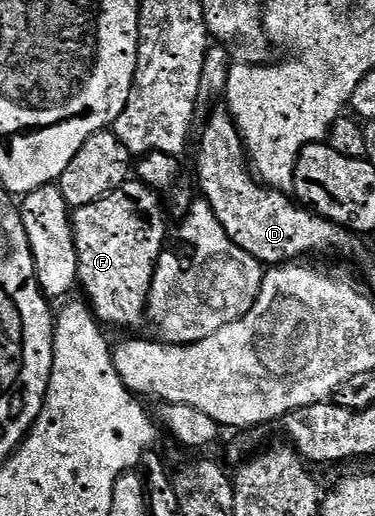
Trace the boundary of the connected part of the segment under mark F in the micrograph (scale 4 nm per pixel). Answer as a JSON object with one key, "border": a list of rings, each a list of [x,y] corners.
{"border":[[[123,188],[112,191],[107,198],[101,198],[92,204],[84,204],[73,211],[72,221],[79,258],[80,290],[86,293],[82,294],[90,309],[94,311],[95,318],[105,325],[136,328],[147,319],[152,280],[162,251],[168,245],[166,218],[162,215],[157,200],[159,201],[157,197],[150,196],[145,206],[144,203],[138,202],[137,196],[130,191],[130,188]]]}

